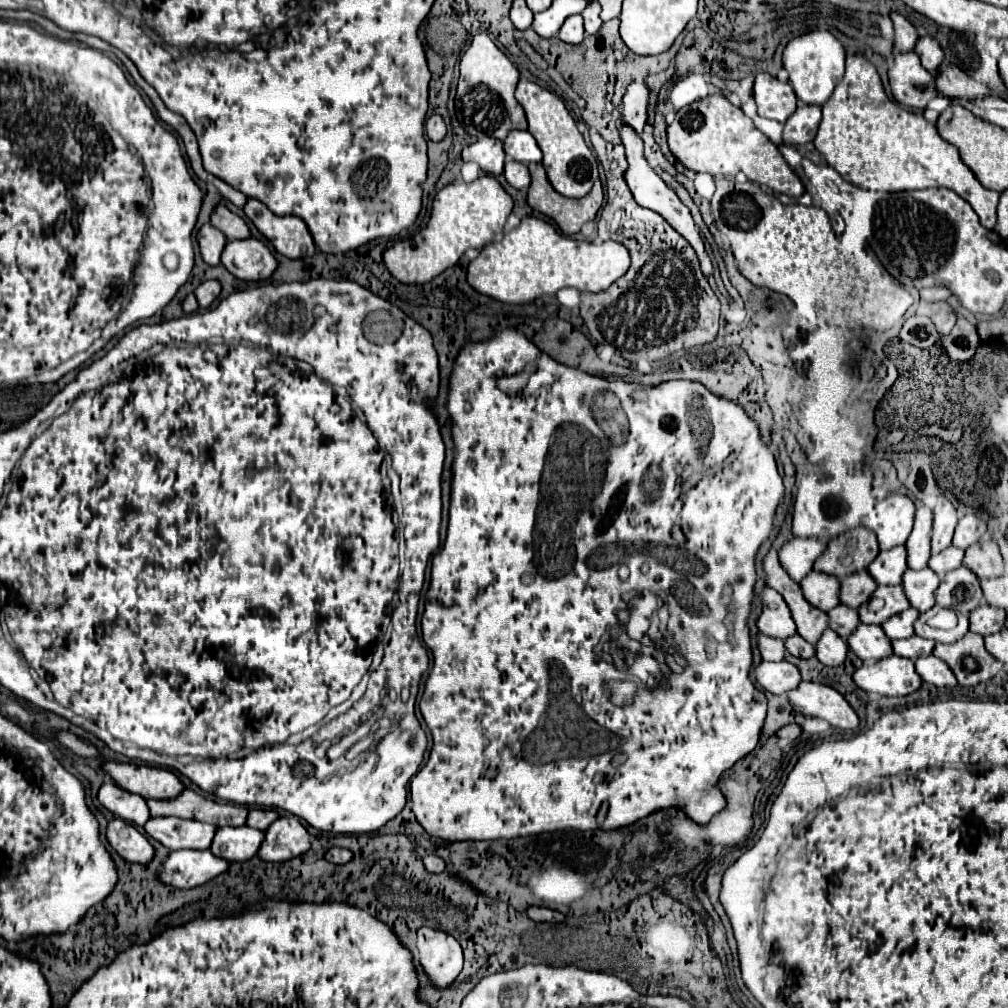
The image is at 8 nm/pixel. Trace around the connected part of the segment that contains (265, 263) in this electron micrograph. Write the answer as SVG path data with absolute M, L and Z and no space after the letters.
M234 239L222 251L222 265L238 279L258 281L268 279L278 261L258 239Z

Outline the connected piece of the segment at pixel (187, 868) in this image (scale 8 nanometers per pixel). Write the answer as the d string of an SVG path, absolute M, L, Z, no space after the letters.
M180 849L172 851L160 865L158 881L176 889L198 887L228 869L228 861L214 857L210 851Z

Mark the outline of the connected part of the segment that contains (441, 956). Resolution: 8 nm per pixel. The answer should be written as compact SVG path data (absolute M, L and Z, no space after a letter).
M420 927L416 947L420 953L418 961L420 961L428 981L436 989L450 987L452 981L462 971L460 943L452 935L440 931L440 929Z

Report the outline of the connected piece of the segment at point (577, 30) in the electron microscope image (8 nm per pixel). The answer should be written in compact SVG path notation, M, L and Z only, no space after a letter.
M574 15L574 17L568 17L558 33L558 37L564 41L564 43L582 43L584 39L584 23L582 23L582 17L580 15Z

